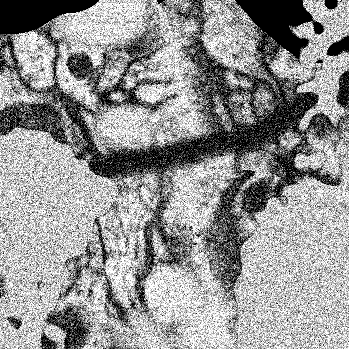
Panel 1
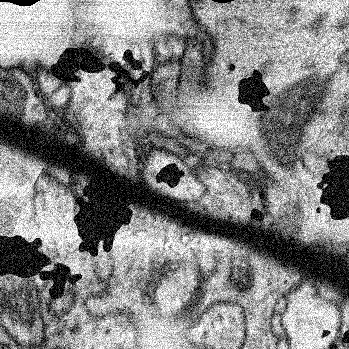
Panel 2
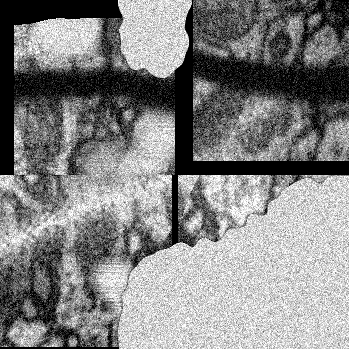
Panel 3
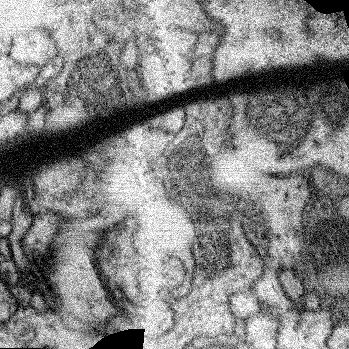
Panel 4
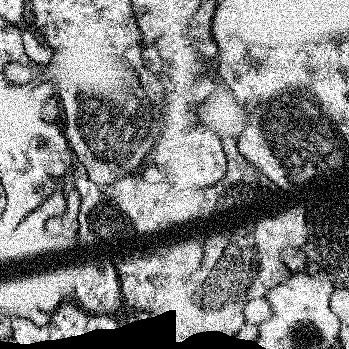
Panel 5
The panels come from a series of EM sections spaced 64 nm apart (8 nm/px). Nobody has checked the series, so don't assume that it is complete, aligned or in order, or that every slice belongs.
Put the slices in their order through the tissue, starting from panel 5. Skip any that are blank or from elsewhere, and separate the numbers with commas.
5, 4, 3, 2, 1

